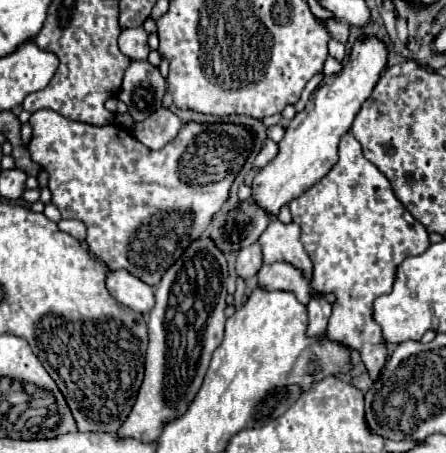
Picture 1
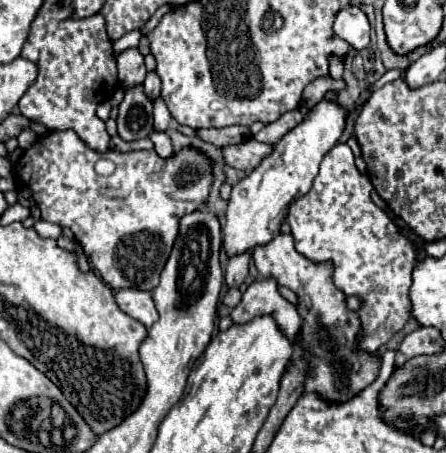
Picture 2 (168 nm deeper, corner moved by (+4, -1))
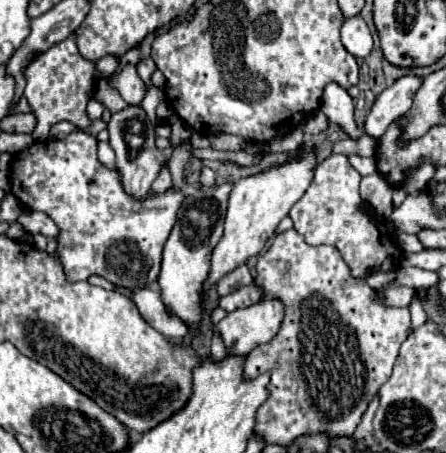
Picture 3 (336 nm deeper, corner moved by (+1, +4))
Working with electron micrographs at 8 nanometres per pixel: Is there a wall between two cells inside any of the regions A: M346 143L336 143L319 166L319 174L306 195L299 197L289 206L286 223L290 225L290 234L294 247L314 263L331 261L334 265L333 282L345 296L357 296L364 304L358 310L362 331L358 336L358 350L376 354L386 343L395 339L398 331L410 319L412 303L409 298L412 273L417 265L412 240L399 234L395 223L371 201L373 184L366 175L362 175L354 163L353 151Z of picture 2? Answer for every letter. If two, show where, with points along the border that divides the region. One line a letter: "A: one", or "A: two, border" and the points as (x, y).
A: one

